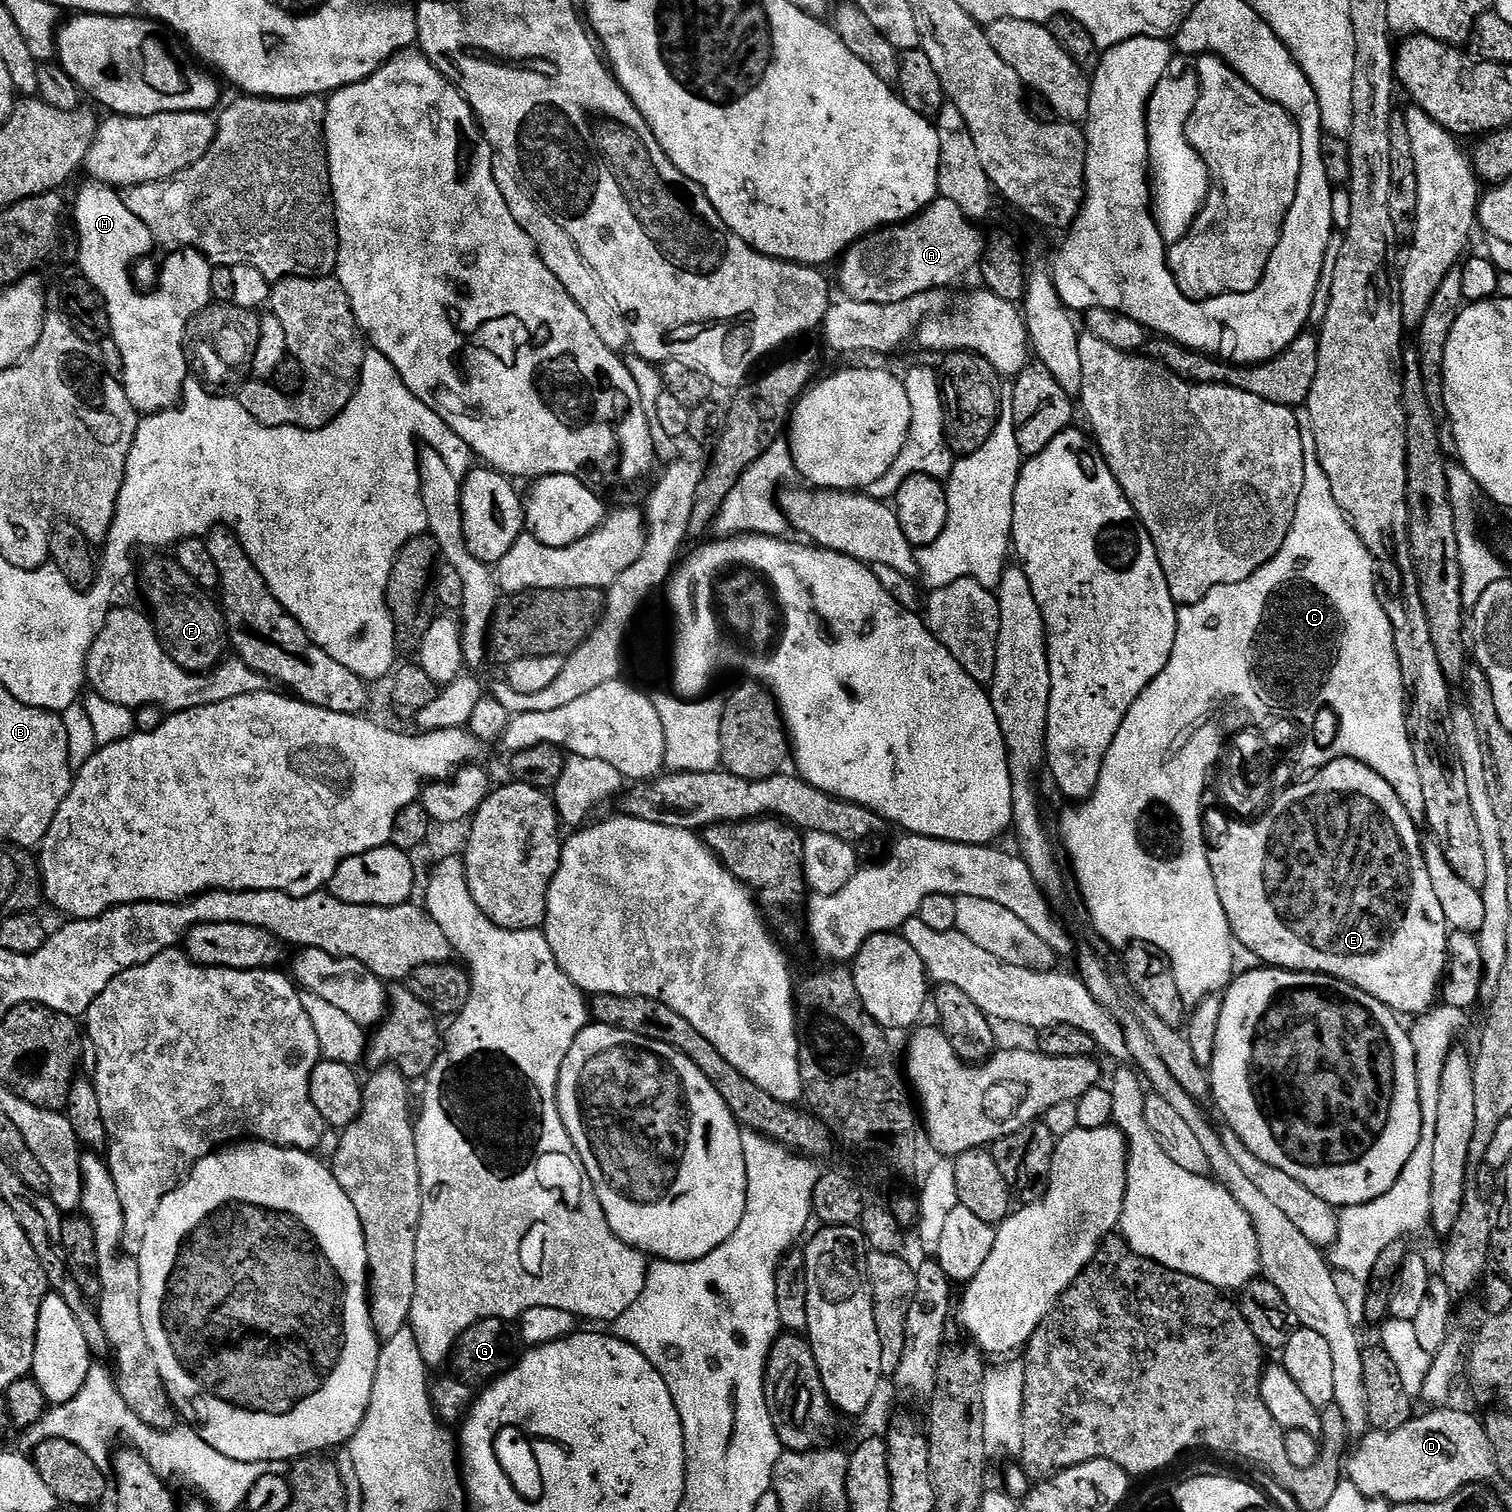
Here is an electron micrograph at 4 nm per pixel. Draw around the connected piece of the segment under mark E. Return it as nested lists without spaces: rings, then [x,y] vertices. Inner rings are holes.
[[[1340,756],[1335,758],[1317,776],[1309,778],[1305,784],[1296,784],[1293,788],[1288,788],[1276,800],[1276,812],[1268,812],[1261,820],[1256,820],[1252,825],[1248,824],[1232,824],[1228,828],[1228,833],[1224,836],[1224,841],[1217,848],[1213,847],[1208,854],[1210,862],[1210,870],[1214,874],[1214,886],[1218,886],[1218,898],[1222,898],[1222,910],[1226,910],[1226,918],[1232,927],[1232,934],[1235,940],[1252,950],[1253,954],[1260,959],[1261,965],[1271,966],[1274,968],[1285,968],[1287,972],[1317,972],[1323,976],[1333,976],[1342,982],[1346,982],[1350,986],[1354,986],[1358,990],[1362,990],[1366,994],[1370,994],[1370,998],[1378,998],[1378,1002],[1382,1002],[1387,1008],[1399,1014],[1401,1017],[1417,1018],[1423,1016],[1424,1013],[1431,1011],[1438,1000],[1438,993],[1442,988],[1442,981],[1446,975],[1448,967],[1448,938],[1450,929],[1446,922],[1446,914],[1442,914],[1442,905],[1439,904],[1438,898],[1434,894],[1434,885],[1430,882],[1430,870],[1426,870],[1426,862],[1424,861],[1424,849],[1422,847],[1422,835],[1418,829],[1417,821],[1410,818],[1410,814],[1406,814],[1406,806],[1398,798],[1398,794],[1394,794],[1394,786],[1390,786],[1390,782],[1386,782],[1386,778],[1382,778],[1382,774],[1378,774],[1374,770],[1370,770],[1370,766],[1366,766],[1362,762],[1352,760],[1348,756]]]

